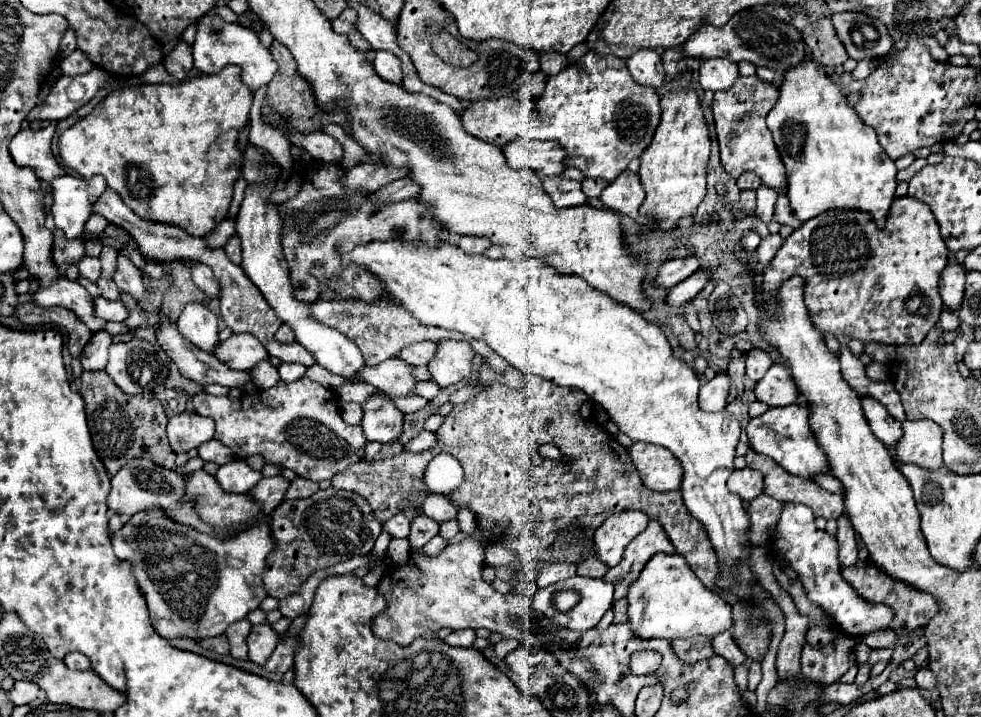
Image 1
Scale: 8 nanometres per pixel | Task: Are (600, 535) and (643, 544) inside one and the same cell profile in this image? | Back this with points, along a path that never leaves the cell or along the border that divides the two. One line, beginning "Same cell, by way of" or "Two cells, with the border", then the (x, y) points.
Two cells, with the border (609, 567), (616, 566), (621, 562), (625, 548), (631, 543), (633, 538), (636, 538), (645, 531), (650, 520)

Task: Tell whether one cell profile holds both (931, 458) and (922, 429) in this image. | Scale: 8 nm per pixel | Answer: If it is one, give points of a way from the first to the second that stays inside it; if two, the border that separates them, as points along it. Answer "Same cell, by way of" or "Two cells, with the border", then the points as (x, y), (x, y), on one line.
Same cell, by way of (926, 444)

